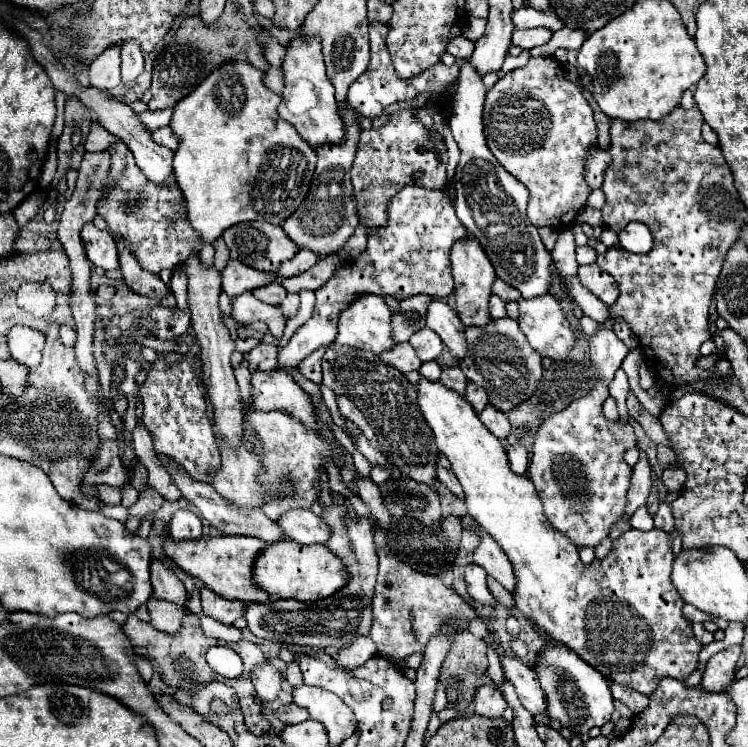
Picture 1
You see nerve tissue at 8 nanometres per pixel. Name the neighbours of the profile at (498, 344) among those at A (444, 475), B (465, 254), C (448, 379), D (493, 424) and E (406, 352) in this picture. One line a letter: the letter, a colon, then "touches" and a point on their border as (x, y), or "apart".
A: apart
B: touches (478, 326)
C: touches (462, 372)
D: touches (496, 408)
E: apart

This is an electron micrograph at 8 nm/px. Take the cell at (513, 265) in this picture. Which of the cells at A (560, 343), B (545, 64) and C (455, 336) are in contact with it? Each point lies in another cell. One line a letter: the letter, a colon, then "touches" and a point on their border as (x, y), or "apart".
A: touches (535, 295)
B: touches (503, 165)
C: apart

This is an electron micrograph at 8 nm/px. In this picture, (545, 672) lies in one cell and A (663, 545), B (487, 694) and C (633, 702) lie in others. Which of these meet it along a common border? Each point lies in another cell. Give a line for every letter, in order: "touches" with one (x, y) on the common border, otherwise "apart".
A: touches (582, 659)
B: apart
C: touches (610, 691)

